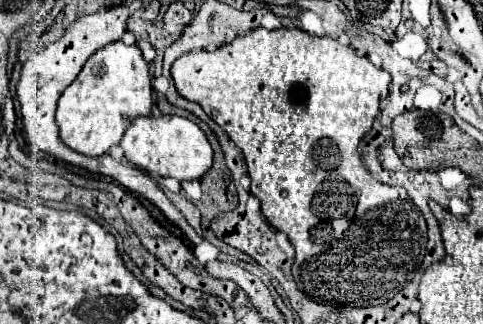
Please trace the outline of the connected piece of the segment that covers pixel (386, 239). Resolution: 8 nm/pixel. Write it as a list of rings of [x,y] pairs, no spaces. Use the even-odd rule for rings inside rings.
[[[253,29],[245,35],[235,37],[231,43],[221,45],[219,49],[215,49],[213,53],[209,51],[189,51],[183,53],[179,59],[175,59],[175,63],[171,65],[171,77],[175,81],[175,87],[179,91],[181,97],[195,101],[203,107],[203,111],[229,135],[229,139],[243,151],[247,167],[249,167],[249,177],[251,177],[251,193],[261,201],[261,209],[267,217],[267,221],[277,229],[287,233],[289,241],[295,247],[295,261],[291,267],[293,279],[299,287],[299,291],[303,291],[309,299],[317,301],[317,303],[333,303],[333,305],[347,305],[341,303],[341,293],[339,285],[333,283],[333,279],[329,277],[343,277],[349,275],[349,263],[355,263],[355,251],[357,253],[367,253],[367,251],[383,251],[387,257],[399,257],[399,273],[407,273],[409,281],[413,279],[413,275],[417,273],[419,265],[423,263],[423,255],[425,255],[425,245],[427,245],[427,225],[425,225],[425,217],[423,213],[415,207],[415,203],[411,201],[411,197],[407,195],[407,191],[403,187],[391,187],[391,185],[383,185],[377,179],[373,179],[373,175],[365,169],[365,165],[361,163],[357,145],[361,141],[361,137],[371,129],[377,113],[379,113],[379,101],[381,97],[387,97],[387,87],[391,81],[391,75],[383,69],[377,69],[367,57],[359,57],[355,49],[351,49],[349,45],[341,45],[337,39],[333,37],[315,37],[309,35],[301,29]]]

